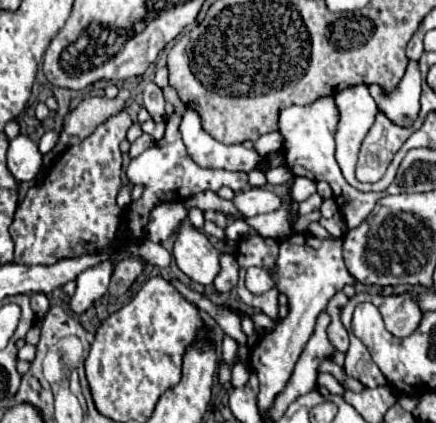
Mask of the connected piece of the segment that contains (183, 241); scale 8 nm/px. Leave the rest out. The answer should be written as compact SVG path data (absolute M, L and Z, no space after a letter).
M180 226L172 254L186 276L208 286L220 274L220 256L232 254L232 248L226 244L222 250L216 250L202 232L190 226Z

